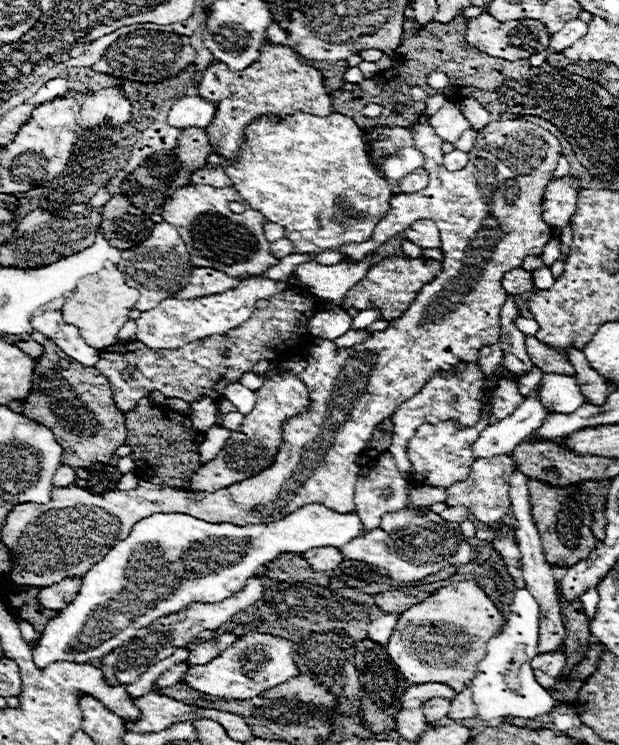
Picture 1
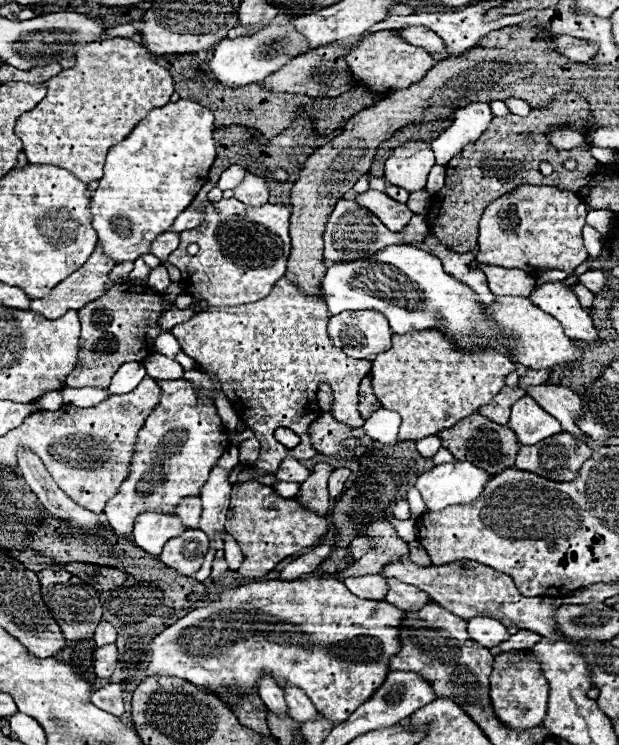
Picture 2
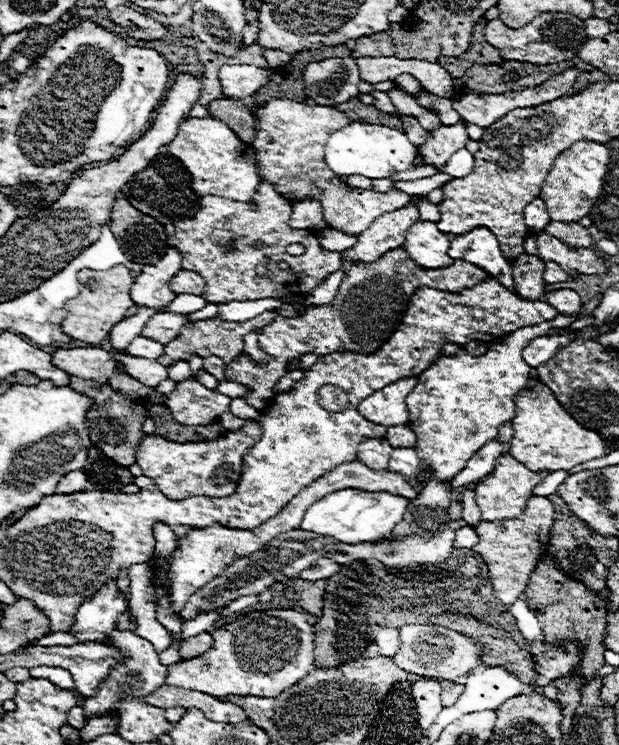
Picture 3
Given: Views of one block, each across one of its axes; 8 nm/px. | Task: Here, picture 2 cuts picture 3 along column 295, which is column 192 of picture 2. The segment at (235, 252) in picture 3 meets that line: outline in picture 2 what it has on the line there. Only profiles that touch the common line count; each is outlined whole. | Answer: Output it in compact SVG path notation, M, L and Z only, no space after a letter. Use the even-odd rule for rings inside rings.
M222 198L220 202L204 202L204 220L200 226L180 234L180 246L168 256L168 262L182 272L182 288L186 294L192 294L196 302L206 302L206 306L238 306L264 298L276 280L286 272L286 260L290 254L288 238L288 220L290 208L284 204L264 204L264 206L246 206L236 198ZM188 244L198 244L200 250L190 256L186 252Z

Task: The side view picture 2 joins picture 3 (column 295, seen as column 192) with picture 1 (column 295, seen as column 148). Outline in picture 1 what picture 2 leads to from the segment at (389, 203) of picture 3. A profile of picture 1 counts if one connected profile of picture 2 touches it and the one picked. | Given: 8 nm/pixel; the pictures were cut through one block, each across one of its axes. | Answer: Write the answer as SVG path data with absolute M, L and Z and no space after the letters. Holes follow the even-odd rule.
M300 112L286 118L266 114L246 126L244 140L238 160L232 164L224 162L226 174L234 182L234 190L238 190L254 210L260 210L270 222L284 226L286 238L294 242L294 252L298 254L318 254L336 250L348 242L366 242L378 220L390 208L392 188L368 162L362 130L344 114L334 112L328 118Z

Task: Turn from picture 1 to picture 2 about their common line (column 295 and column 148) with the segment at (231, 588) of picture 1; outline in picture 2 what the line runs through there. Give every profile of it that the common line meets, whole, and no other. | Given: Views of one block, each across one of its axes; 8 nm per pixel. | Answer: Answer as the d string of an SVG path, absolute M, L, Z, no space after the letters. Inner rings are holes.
M144 512L140 518L136 518L132 540L136 546L140 546L144 552L158 556L164 544L170 538L176 538L184 532L184 524L176 514L160 514L160 512Z

